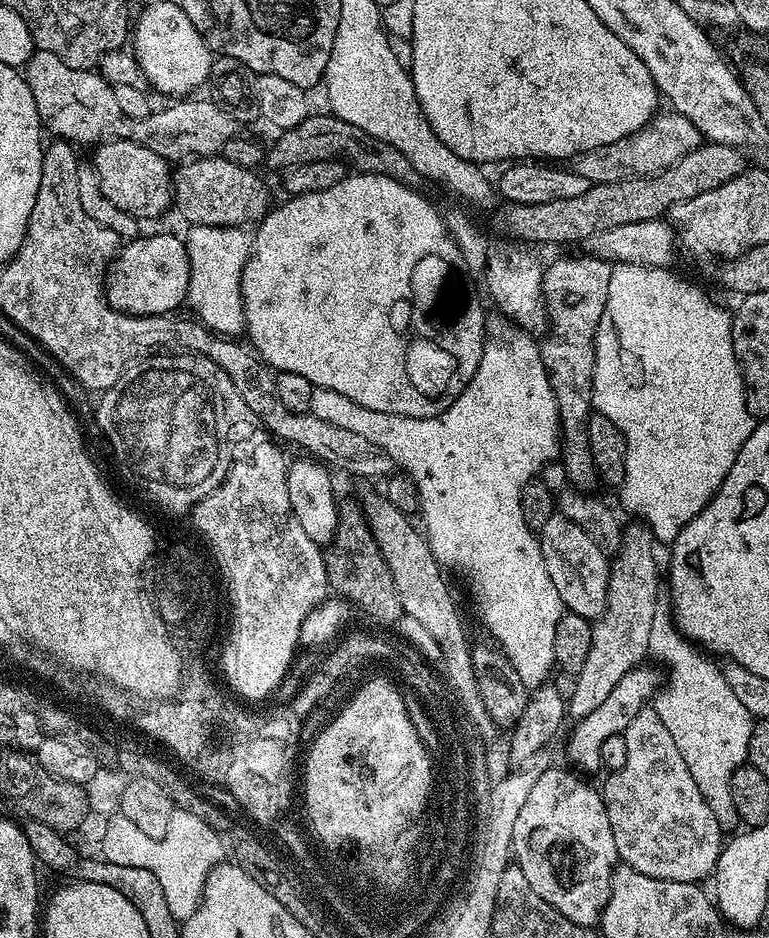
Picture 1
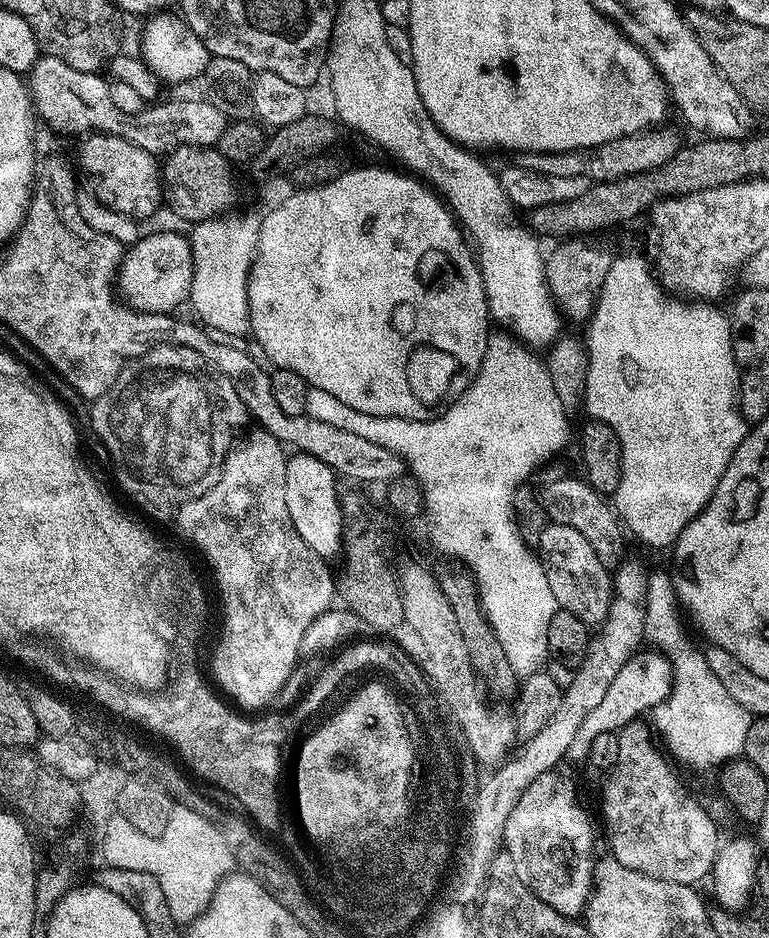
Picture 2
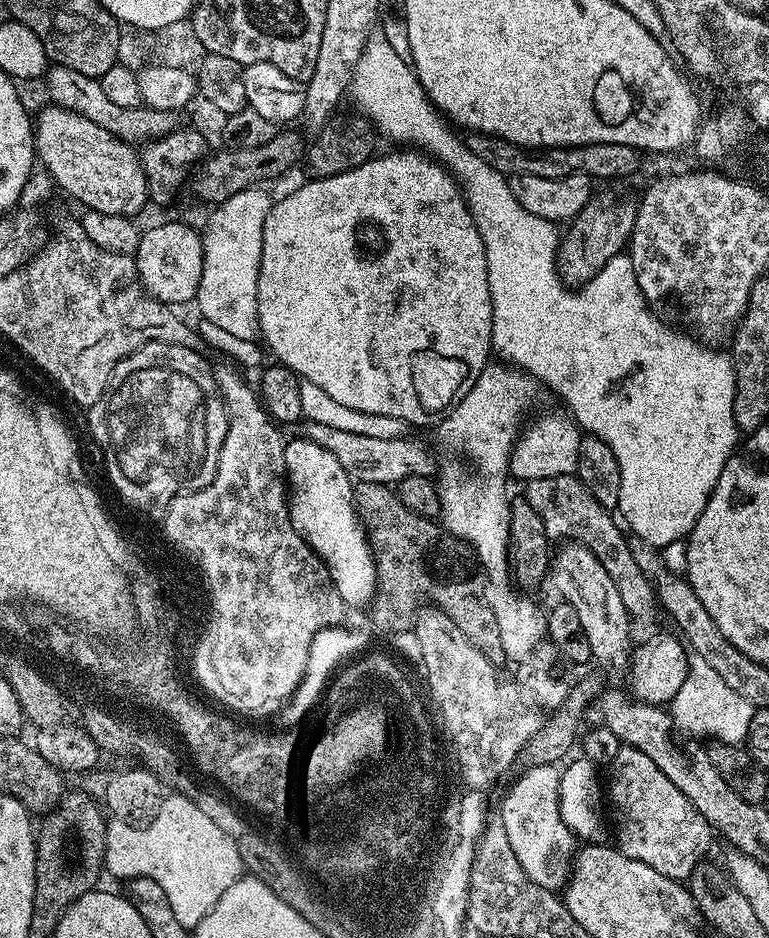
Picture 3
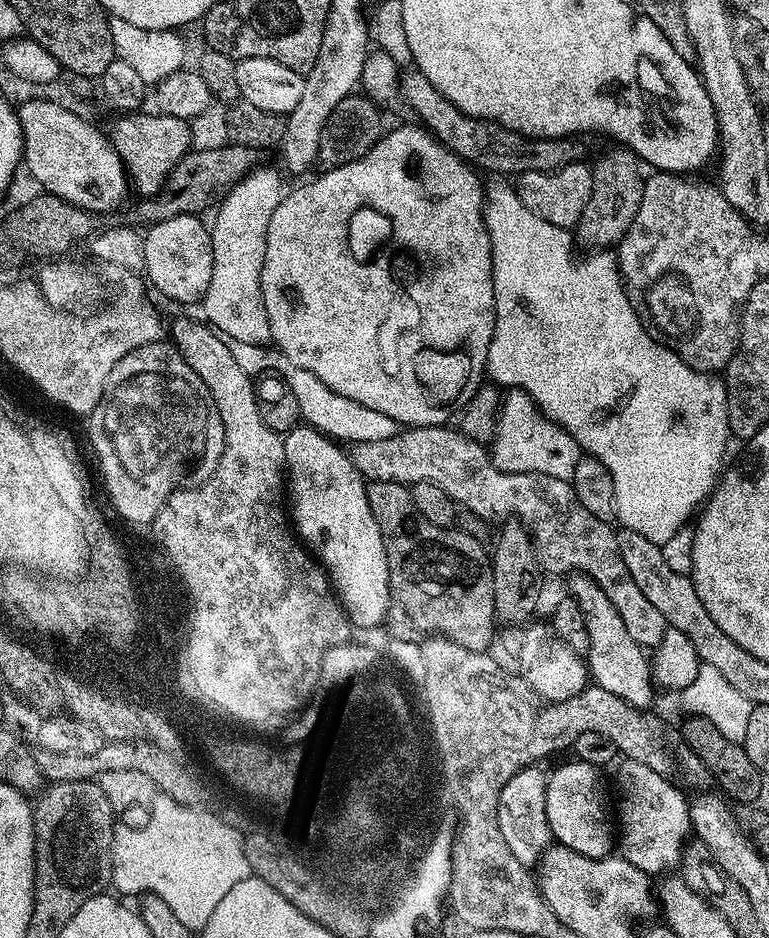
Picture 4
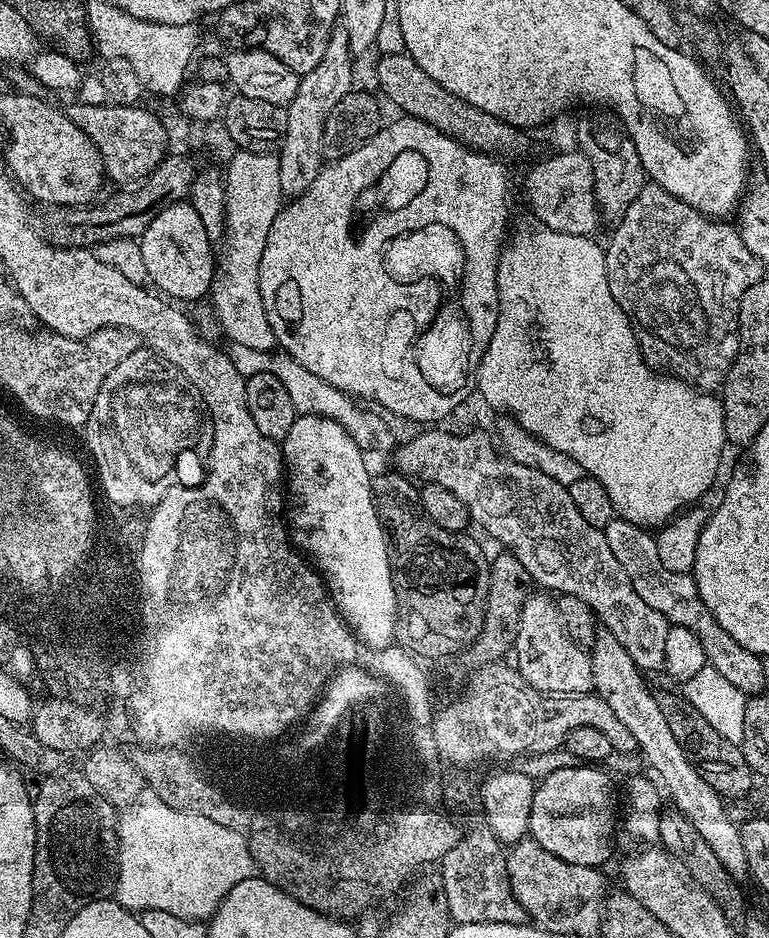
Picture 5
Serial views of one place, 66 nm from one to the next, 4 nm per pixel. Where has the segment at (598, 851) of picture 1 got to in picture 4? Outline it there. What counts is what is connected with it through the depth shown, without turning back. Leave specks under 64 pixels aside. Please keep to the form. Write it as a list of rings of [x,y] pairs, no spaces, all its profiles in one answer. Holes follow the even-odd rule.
[[[539,767],[521,768],[506,786],[502,786],[496,813],[502,830],[502,838],[506,838],[506,846],[510,846],[510,854],[518,858],[525,866],[532,866],[548,851],[553,843],[552,832],[548,828],[546,814],[546,794],[549,777],[539,772]]]

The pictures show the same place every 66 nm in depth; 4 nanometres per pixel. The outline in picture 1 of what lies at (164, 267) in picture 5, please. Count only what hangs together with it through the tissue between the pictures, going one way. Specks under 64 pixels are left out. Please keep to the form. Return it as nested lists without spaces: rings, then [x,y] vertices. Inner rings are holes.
[[[176,236],[132,238],[116,253],[104,277],[104,296],[114,310],[128,316],[167,316],[188,298],[190,258],[184,240]]]

